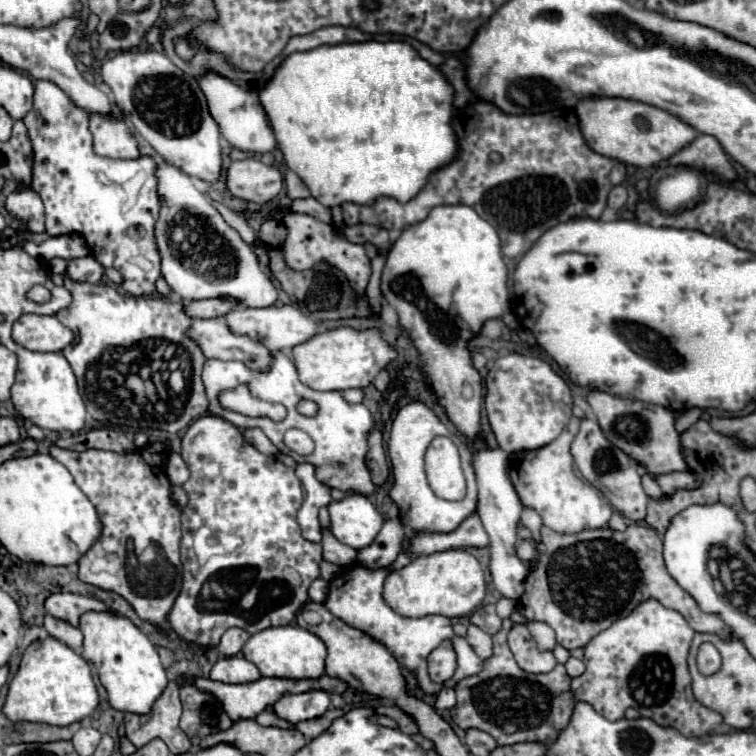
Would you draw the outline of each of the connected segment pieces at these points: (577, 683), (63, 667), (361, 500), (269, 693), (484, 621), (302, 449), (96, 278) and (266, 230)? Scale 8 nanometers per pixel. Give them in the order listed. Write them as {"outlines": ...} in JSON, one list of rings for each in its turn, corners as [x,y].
{"outlines":[[[[644,600],[630,612],[630,616],[616,620],[610,628],[602,630],[584,646],[584,664],[586,672],[578,678],[572,678],[572,694],[580,702],[588,702],[598,714],[608,720],[620,720],[626,708],[636,708],[642,716],[652,718],[662,726],[672,726],[684,736],[704,736],[722,724],[722,716],[706,706],[702,706],[690,688],[688,672],[688,650],[694,638],[694,630],[688,626],[684,616],[676,610],[662,606],[658,600]]],[[[56,638],[36,640],[22,654],[18,672],[8,684],[8,696],[2,706],[8,720],[46,722],[54,726],[68,726],[90,716],[98,706],[98,692],[92,680],[90,664],[72,648]]],[[[348,492],[342,500],[328,504],[330,532],[342,544],[362,550],[370,546],[382,528],[382,516],[376,506],[358,492]]],[[[194,676],[192,684],[196,688],[202,688],[202,692],[214,692],[214,696],[218,696],[218,700],[222,700],[222,706],[226,708],[226,714],[230,716],[232,722],[258,716],[268,706],[274,706],[286,694],[292,694],[292,692],[300,694],[300,692],[308,692],[308,690],[316,688],[316,680],[286,680],[286,678],[260,678],[260,680],[248,682],[248,684],[224,684],[224,682],[216,682],[210,678]]],[[[484,604],[484,606],[480,606],[478,610],[474,610],[474,612],[470,614],[470,622],[472,622],[474,626],[482,628],[482,630],[484,630],[486,634],[490,634],[490,636],[494,636],[494,634],[500,630],[500,626],[502,626],[502,620],[498,618],[494,604]]],[[[288,430],[284,436],[284,444],[300,456],[308,456],[314,450],[314,442],[310,440],[310,436],[300,430]]],[[[84,256],[84,258],[74,258],[68,260],[68,268],[66,268],[66,276],[70,276],[76,282],[100,282],[104,272],[102,272],[102,264],[94,258],[94,256]]],[[[270,218],[270,220],[262,222],[260,232],[258,232],[258,238],[266,246],[270,246],[270,248],[278,248],[284,242],[284,238],[286,238],[286,228],[280,224],[280,220]]]]}

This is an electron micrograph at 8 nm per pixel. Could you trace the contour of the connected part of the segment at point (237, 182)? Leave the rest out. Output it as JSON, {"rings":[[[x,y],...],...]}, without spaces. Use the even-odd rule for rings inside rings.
{"rings":[[[246,158],[230,164],[226,172],[226,188],[236,198],[266,204],[282,190],[282,174],[274,166]]]}

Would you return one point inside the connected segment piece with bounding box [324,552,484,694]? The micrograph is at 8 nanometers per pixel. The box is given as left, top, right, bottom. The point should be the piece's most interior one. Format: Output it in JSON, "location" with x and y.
{"location":[355,596]}

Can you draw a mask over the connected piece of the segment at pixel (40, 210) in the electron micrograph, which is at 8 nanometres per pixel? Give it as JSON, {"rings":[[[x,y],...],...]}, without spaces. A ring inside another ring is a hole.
{"rings":[[[24,188],[22,192],[12,192],[6,200],[6,210],[14,220],[22,222],[28,232],[44,232],[44,206],[40,196],[30,188]]]}

